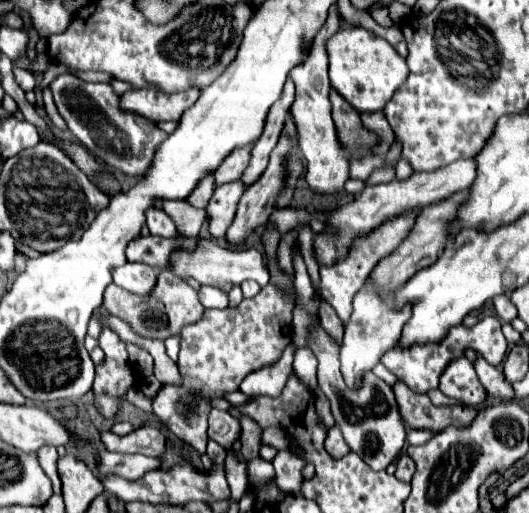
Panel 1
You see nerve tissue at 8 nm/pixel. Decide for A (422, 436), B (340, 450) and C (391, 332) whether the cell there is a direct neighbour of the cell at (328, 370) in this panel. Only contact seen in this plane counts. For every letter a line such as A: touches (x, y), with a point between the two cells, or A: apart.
A: touches (405, 437)
B: touches (343, 437)
C: touches (343, 377)

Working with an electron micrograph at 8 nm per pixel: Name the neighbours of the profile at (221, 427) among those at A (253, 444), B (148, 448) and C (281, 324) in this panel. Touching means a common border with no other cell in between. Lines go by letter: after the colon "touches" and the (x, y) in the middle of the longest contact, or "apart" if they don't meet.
A: touches (240, 427)
B: apart
C: touches (207, 423)

